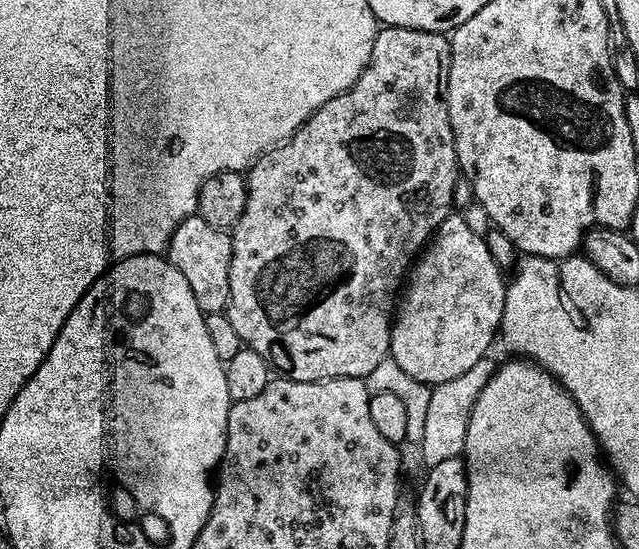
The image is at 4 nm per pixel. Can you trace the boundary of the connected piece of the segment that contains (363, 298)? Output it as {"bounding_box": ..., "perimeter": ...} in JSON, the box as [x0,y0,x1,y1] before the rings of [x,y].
{"bounding_box":[224,26,460,383],"perimeter":[[[383,26],[376,33],[376,41],[372,45],[372,57],[368,61],[364,73],[360,73],[358,80],[344,93],[332,97],[332,101],[315,107],[312,117],[308,117],[308,121],[299,123],[294,136],[286,140],[285,143],[279,143],[271,151],[264,152],[245,172],[248,201],[244,205],[244,213],[236,221],[234,228],[229,232],[229,237],[232,241],[232,261],[228,265],[228,301],[226,302],[226,310],[224,313],[228,317],[228,321],[232,321],[232,326],[236,328],[236,333],[240,333],[240,341],[242,344],[252,348],[256,353],[260,353],[260,357],[264,357],[264,361],[269,363],[271,368],[279,376],[291,379],[292,381],[308,381],[309,383],[312,381],[324,381],[325,379],[362,379],[368,373],[372,373],[372,369],[376,369],[376,365],[380,365],[380,361],[384,361],[389,356],[390,329],[394,326],[396,304],[399,302],[400,292],[404,287],[404,280],[407,278],[414,260],[418,258],[422,248],[429,243],[430,237],[436,228],[455,210],[453,190],[456,189],[456,185],[460,180],[460,168],[458,166],[458,158],[456,157],[456,149],[454,148],[454,134],[452,133],[450,118],[448,117],[448,101],[446,100],[449,72],[450,41],[443,32]]]}

